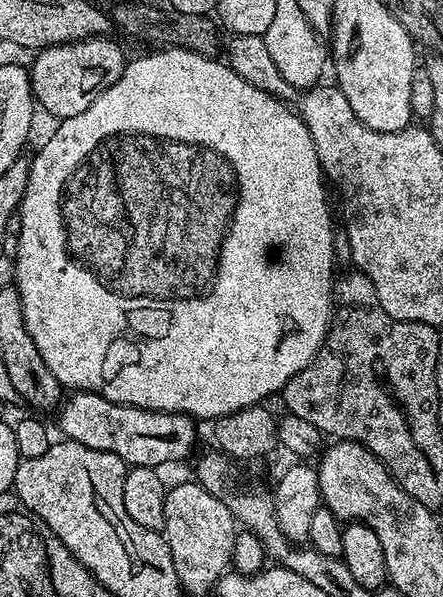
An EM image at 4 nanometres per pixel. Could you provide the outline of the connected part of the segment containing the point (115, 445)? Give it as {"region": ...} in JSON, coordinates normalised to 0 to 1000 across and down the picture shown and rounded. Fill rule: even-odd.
{"region":[[[174,655],[156,663],[131,688],[135,722],[144,727],[138,730],[203,752],[257,759],[289,782],[368,784],[368,776],[397,776],[420,767],[442,742],[447,709],[431,695],[284,682],[201,655]]]}

